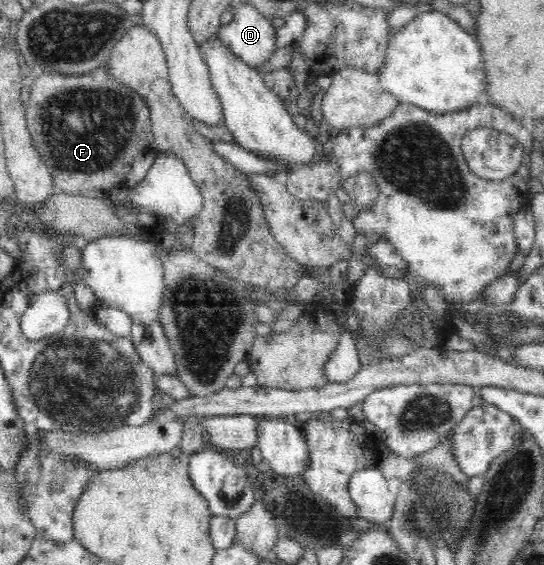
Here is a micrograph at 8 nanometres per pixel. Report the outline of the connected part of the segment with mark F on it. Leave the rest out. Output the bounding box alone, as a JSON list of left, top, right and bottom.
[27,67,153,196]

